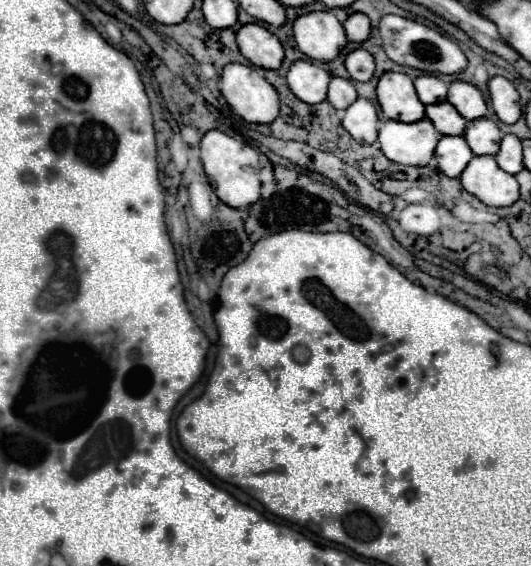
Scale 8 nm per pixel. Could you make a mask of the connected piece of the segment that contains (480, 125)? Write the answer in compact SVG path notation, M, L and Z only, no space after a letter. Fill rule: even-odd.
M489 118L471 120L465 130L465 140L469 142L473 154L497 154L501 138L501 130Z

